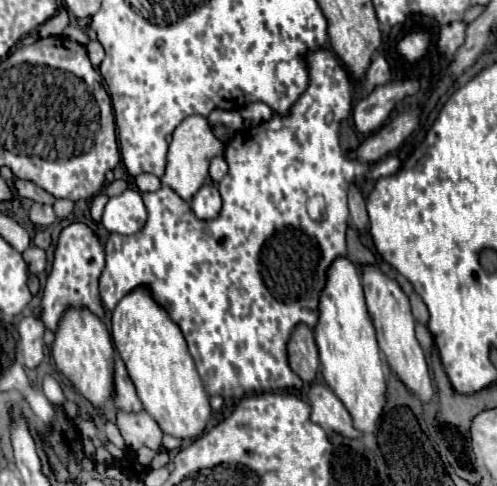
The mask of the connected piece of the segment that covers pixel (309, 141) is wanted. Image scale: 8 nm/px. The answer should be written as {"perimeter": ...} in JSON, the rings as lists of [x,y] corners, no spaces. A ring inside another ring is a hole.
{"perimeter":[[[319,49],[315,53],[309,53],[307,61],[309,61],[309,79],[311,81],[309,81],[307,91],[293,105],[291,115],[281,117],[281,115],[275,113],[273,119],[261,123],[255,129],[249,129],[247,133],[239,131],[227,141],[225,161],[229,165],[229,171],[219,181],[219,191],[221,191],[221,197],[223,197],[223,209],[215,219],[209,219],[209,221],[198,219],[191,211],[187,201],[183,201],[171,187],[163,185],[155,193],[143,193],[143,201],[145,201],[145,207],[147,207],[147,223],[143,225],[143,229],[139,233],[135,233],[135,235],[111,233],[109,241],[105,245],[105,269],[103,269],[103,275],[99,279],[99,293],[101,293],[103,303],[107,301],[107,309],[113,311],[117,307],[117,303],[125,295],[129,295],[137,287],[145,287],[151,293],[151,297],[155,299],[155,303],[159,307],[163,307],[169,313],[171,321],[175,321],[177,327],[181,329],[181,333],[183,333],[183,337],[185,337],[185,341],[189,345],[189,353],[191,353],[191,357],[193,357],[193,361],[197,365],[199,377],[201,377],[201,381],[205,385],[205,393],[209,397],[221,395],[223,399],[243,399],[243,397],[259,395],[259,393],[265,393],[265,391],[279,391],[279,389],[291,389],[293,391],[293,389],[303,387],[303,381],[291,371],[291,367],[287,363],[287,339],[291,337],[291,331],[299,323],[307,323],[309,327],[315,327],[315,323],[319,321],[319,295],[321,295],[321,291],[323,291],[323,287],[327,283],[327,271],[329,271],[329,267],[333,265],[335,259],[347,255],[345,239],[347,239],[347,227],[349,227],[349,213],[347,213],[349,185],[351,183],[363,183],[363,181],[377,181],[379,177],[397,173],[399,167],[401,167],[399,159],[393,157],[393,155],[377,161],[371,167],[367,167],[363,163],[353,163],[343,155],[343,151],[339,147],[339,125],[341,125],[343,119],[347,119],[347,115],[351,111],[351,77],[349,77],[347,69],[343,67],[343,63],[327,49]],[[311,195],[323,195],[325,197],[327,209],[325,209],[325,219],[321,223],[309,219],[309,215],[307,215],[305,203],[307,203],[307,199]]]}

